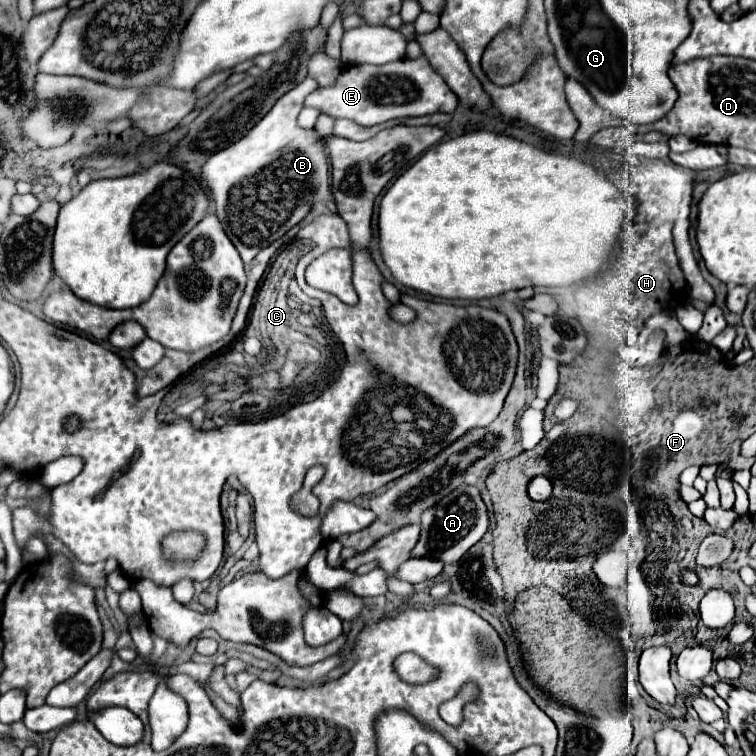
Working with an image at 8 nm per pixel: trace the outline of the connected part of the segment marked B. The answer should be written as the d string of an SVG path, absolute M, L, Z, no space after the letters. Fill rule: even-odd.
M308 76L286 92L242 140L216 152L202 166L202 182L212 194L216 216L224 224L226 236L240 252L244 264L296 226L316 200L326 200L328 208L334 206L328 190L328 162L322 136L318 136L316 130L302 130L296 124L304 98L314 88L318 88L318 84ZM238 184L240 196L236 194ZM230 190L232 210L228 210Z

